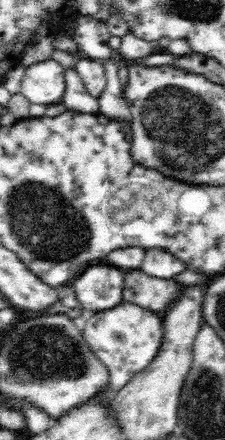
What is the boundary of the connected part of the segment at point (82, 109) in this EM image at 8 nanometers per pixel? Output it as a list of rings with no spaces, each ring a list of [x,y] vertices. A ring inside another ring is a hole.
[[[75,69],[65,71],[66,89],[61,103],[67,109],[74,109],[80,113],[99,113],[99,101],[88,93],[82,78]]]

